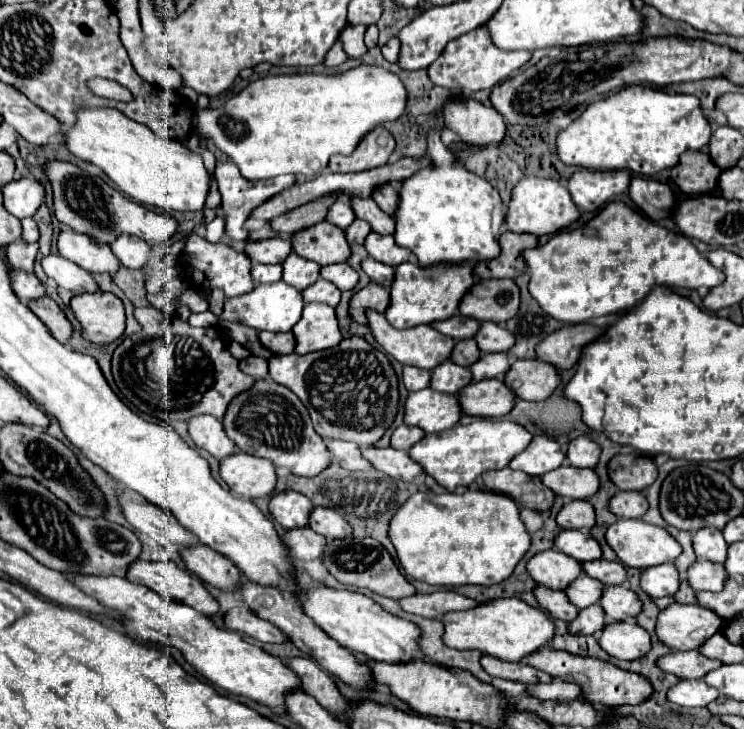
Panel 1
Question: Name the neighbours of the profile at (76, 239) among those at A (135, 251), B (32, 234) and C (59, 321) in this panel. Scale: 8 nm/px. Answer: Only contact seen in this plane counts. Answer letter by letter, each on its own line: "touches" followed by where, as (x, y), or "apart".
A: touches (114, 254)
B: apart
C: apart

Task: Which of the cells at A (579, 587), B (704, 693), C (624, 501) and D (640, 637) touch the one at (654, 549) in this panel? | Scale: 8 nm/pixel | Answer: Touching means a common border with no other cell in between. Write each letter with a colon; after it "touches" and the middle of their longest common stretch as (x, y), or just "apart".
A: apart
B: apart
C: touches (630, 518)
D: apart

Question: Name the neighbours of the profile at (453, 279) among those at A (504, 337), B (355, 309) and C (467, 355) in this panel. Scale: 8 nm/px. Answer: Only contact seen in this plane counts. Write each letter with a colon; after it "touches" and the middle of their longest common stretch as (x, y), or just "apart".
A: apart
B: touches (389, 301)
C: apart

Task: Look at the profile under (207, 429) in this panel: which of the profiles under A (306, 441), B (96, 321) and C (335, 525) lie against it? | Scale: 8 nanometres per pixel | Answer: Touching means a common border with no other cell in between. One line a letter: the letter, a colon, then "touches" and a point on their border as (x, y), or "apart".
A: touches (228, 435)
B: apart
C: apart

